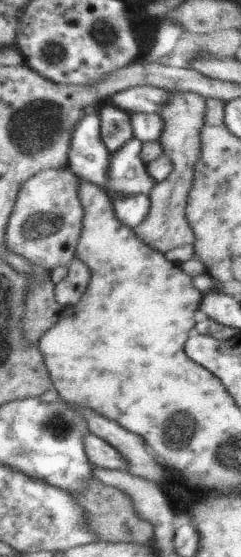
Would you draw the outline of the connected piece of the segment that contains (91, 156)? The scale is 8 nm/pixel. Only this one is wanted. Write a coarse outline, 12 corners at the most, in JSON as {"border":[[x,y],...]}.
{"border":[[99,113],[74,127],[68,168],[108,193],[110,154]]}

